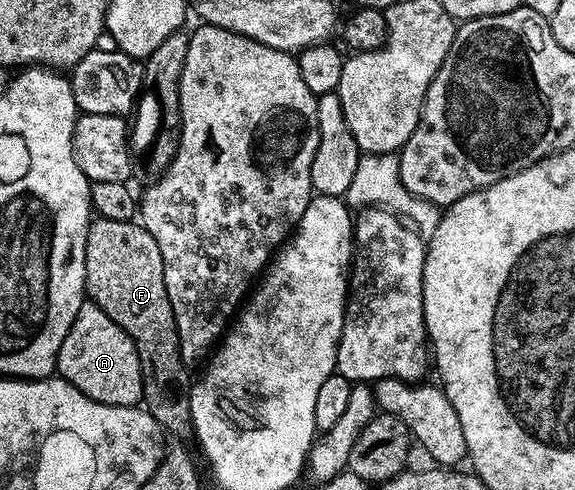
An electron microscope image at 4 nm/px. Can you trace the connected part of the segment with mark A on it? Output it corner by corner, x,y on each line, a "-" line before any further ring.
92,302
82,304
63,346
59,346
57,372
61,379
71,382
85,396
101,404
132,408
143,400
143,378
139,354
133,340
99,306

